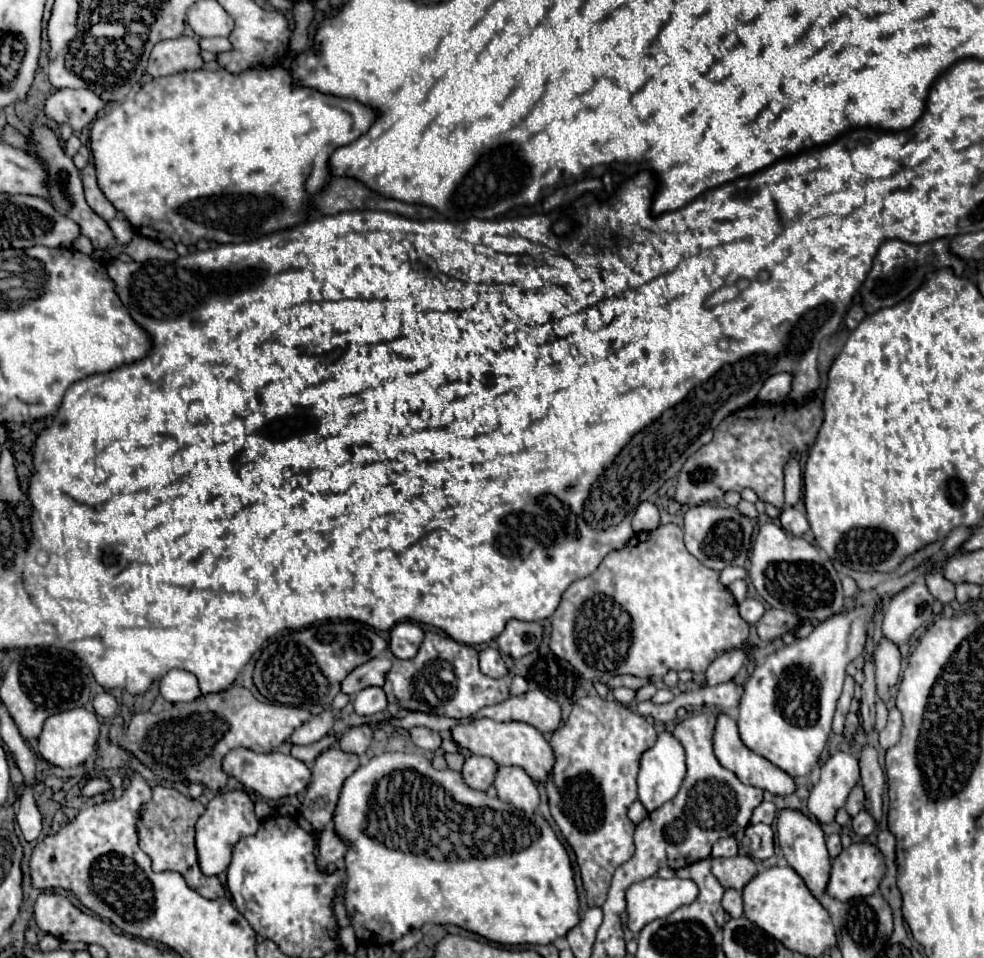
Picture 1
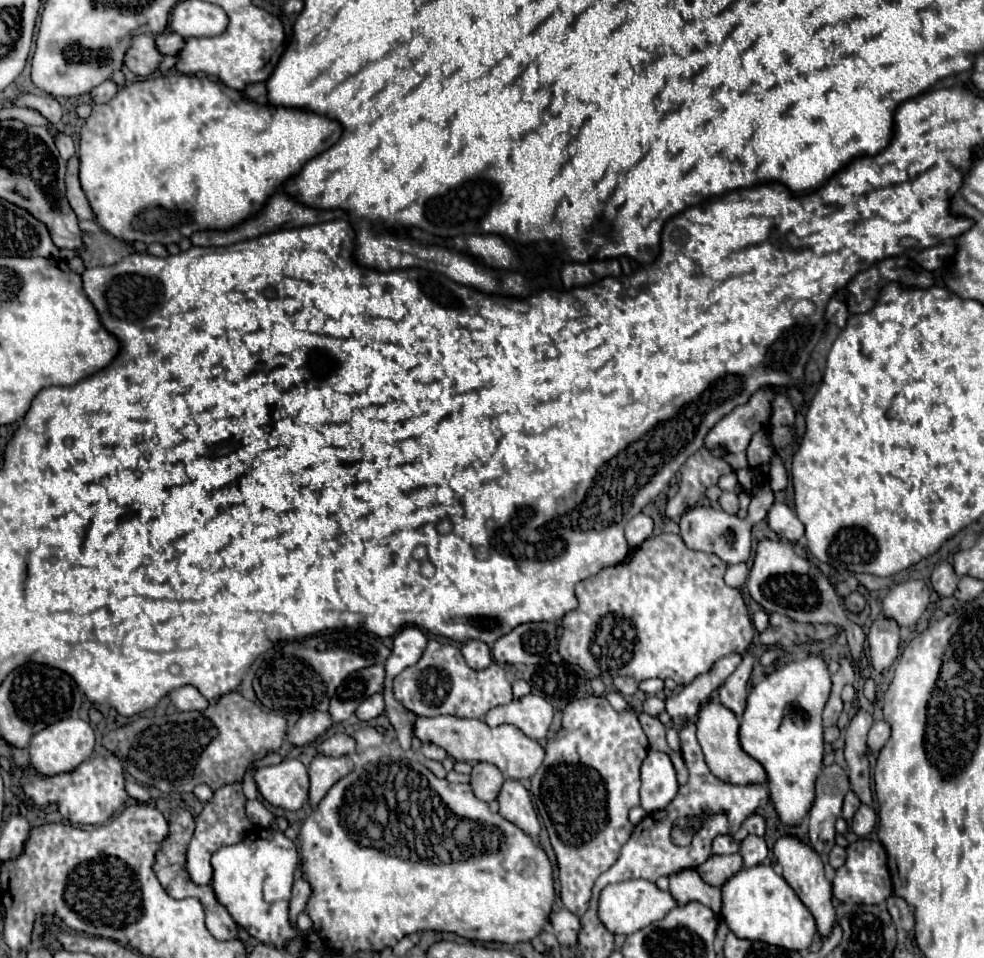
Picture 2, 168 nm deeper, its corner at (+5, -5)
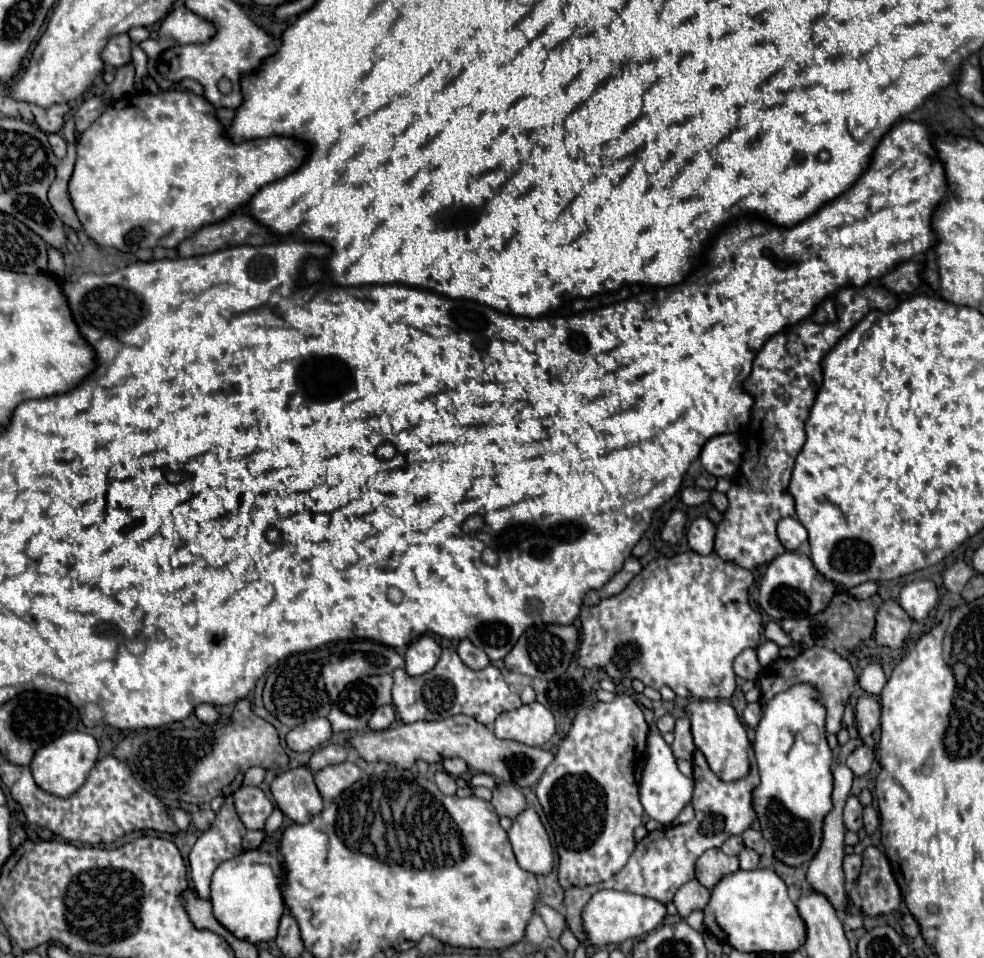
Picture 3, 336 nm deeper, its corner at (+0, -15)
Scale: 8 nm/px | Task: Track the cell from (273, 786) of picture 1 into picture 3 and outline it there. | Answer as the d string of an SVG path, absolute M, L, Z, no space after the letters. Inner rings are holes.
M295 768L279 774L271 782L271 794L279 810L297 824L307 824L323 810L323 800L309 768Z

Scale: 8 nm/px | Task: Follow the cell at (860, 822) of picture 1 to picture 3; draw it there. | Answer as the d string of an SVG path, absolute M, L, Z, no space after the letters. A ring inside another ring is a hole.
M865 806L865 810L863 810L863 826L865 826L867 834L873 834L877 830L879 816L877 816L877 812L875 812L873 806Z

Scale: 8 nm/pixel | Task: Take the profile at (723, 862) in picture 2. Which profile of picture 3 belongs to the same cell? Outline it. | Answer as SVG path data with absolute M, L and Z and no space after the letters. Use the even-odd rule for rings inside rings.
M707 850L695 864L697 880L705 888L713 888L723 876L729 876L739 870L739 858L727 856L721 850Z

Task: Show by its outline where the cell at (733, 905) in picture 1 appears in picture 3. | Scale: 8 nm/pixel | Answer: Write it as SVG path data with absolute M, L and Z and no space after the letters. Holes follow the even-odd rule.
M697 880L683 884L673 898L677 906L677 914L681 918L687 918L693 910L703 910L709 904L709 900L711 900L711 890L703 888Z

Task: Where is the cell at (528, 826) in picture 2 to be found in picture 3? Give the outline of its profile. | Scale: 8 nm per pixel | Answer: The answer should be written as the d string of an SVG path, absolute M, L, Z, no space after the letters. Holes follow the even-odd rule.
M533 806L513 820L507 834L521 868L533 874L547 874L553 868L553 848Z

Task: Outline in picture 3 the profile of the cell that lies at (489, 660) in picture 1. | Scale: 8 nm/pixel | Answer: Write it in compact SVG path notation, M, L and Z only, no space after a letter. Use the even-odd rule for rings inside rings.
M463 640L459 644L457 654L463 660L463 664L467 664L469 668L487 668L487 664L491 664L489 658L487 658L487 654L481 648L473 646L469 640Z

